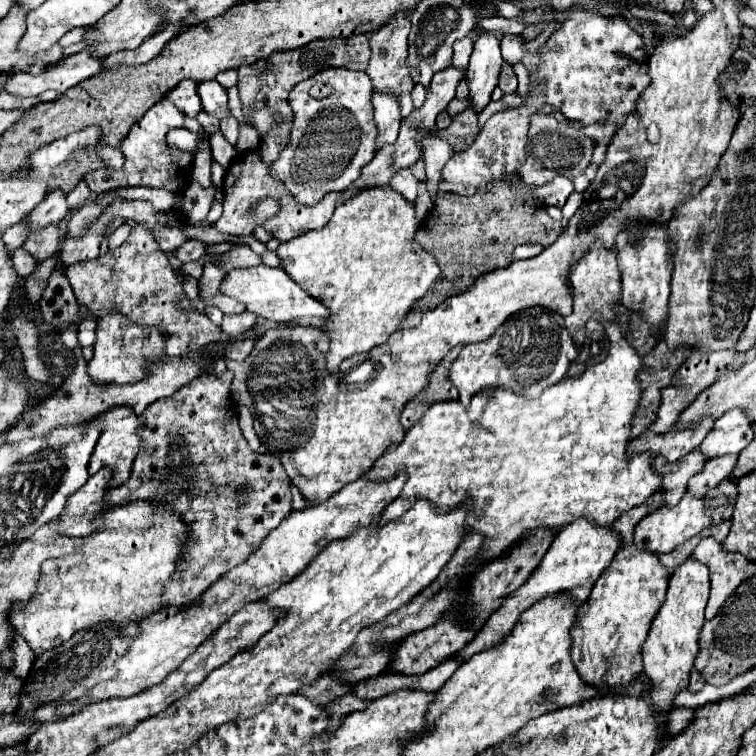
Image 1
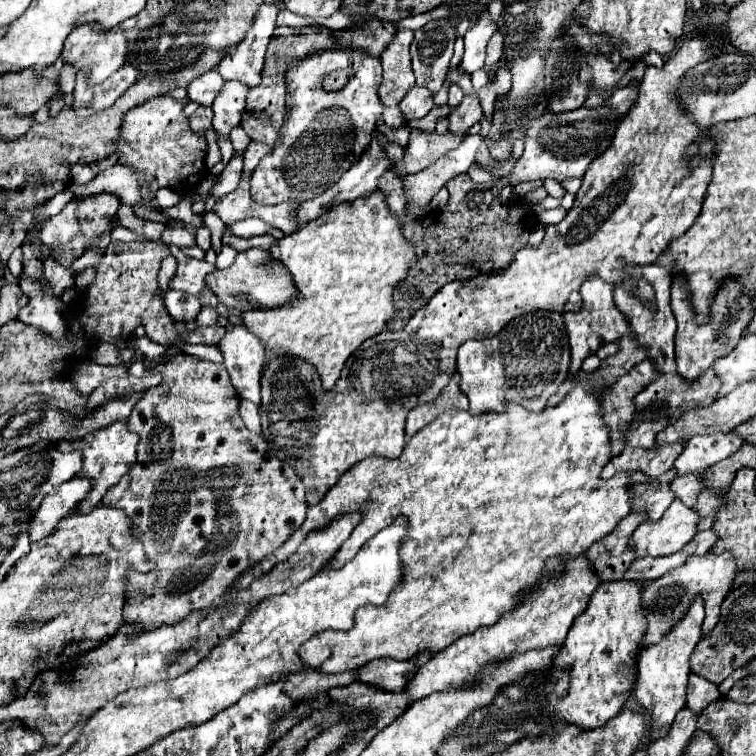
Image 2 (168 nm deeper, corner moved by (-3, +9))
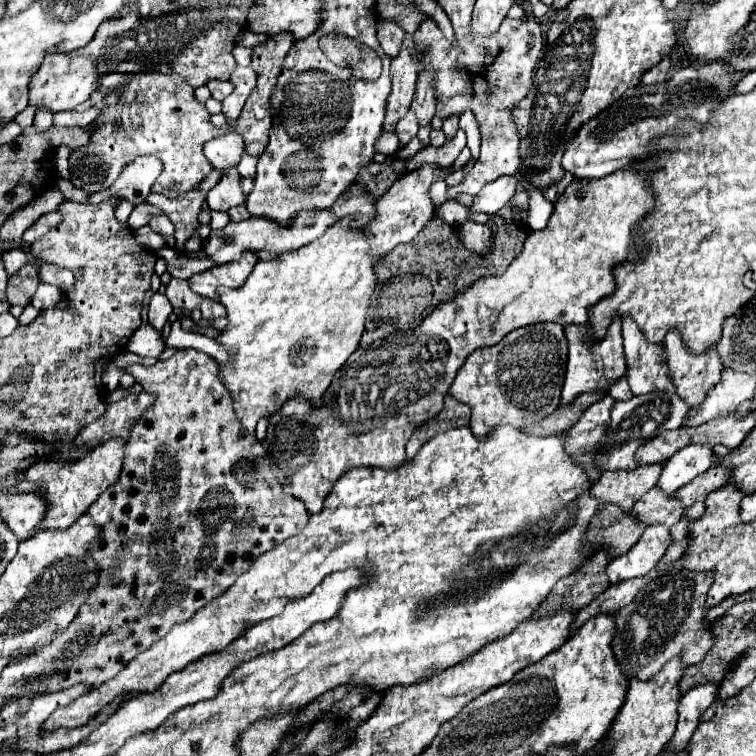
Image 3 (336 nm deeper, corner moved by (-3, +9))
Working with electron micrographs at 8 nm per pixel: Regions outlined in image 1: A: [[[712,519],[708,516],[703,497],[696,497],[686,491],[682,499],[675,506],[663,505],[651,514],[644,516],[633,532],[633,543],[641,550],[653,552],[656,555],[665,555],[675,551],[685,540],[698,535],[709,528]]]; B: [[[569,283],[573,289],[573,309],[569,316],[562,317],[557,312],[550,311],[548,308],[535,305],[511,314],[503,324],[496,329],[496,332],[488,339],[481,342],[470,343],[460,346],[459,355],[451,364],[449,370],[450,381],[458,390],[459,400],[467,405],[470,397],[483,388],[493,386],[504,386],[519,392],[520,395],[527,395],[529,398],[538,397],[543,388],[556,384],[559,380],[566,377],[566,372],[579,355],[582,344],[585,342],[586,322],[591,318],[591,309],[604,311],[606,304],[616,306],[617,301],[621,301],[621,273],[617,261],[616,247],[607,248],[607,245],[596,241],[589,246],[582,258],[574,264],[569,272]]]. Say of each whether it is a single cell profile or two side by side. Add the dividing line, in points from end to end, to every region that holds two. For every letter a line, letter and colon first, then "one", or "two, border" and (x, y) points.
A: one
B: two, border (564, 317), (565, 329), (579, 347)

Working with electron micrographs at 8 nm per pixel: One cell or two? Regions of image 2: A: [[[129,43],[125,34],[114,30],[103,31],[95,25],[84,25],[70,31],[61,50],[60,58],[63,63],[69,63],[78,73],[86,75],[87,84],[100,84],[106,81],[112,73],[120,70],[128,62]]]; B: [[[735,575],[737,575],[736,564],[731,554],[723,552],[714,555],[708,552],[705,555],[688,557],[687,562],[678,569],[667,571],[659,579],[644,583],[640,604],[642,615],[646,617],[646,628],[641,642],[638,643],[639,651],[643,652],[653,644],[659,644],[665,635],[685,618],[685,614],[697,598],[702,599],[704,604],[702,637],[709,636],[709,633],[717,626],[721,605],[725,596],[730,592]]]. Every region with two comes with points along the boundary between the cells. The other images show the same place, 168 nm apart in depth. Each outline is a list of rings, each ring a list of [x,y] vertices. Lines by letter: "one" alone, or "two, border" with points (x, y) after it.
A: one
B: one

